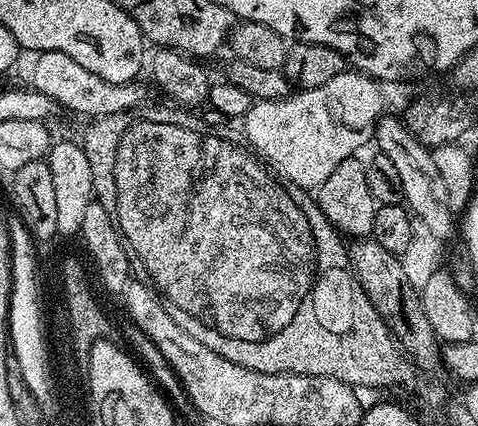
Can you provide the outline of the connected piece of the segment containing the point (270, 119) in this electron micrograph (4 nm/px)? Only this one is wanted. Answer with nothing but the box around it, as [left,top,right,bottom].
[240,69,384,189]

